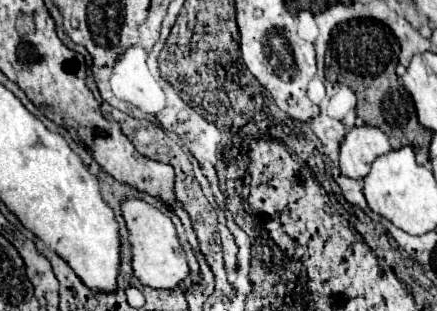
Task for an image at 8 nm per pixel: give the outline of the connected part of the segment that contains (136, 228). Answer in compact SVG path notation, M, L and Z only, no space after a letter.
M134 198L122 204L122 216L130 230L132 266L136 278L150 288L176 288L190 274L190 266L178 242L172 220L158 208L146 204L144 200L134 200Z

